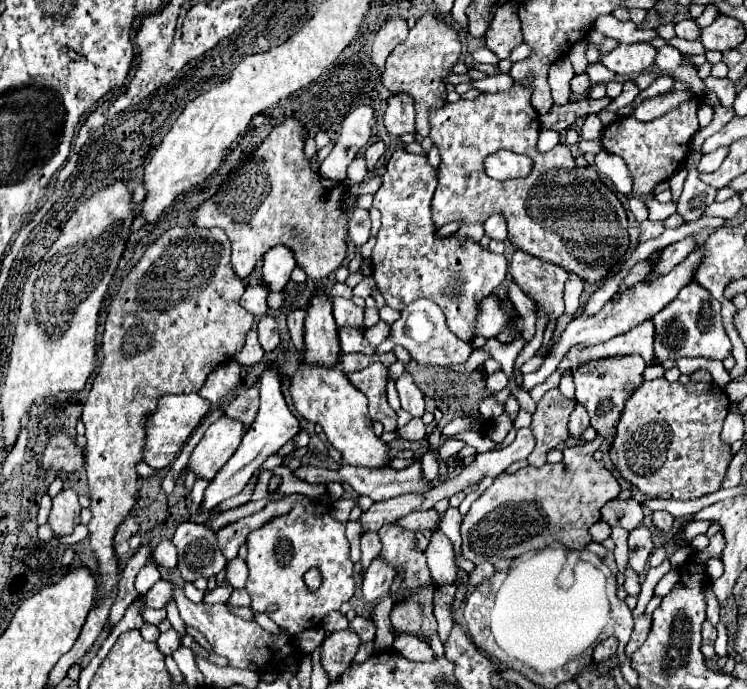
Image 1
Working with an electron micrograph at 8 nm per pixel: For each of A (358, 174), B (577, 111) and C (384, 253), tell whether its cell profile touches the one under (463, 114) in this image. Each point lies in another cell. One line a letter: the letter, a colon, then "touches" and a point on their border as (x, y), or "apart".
A: apart
B: touches (539, 122)
C: touches (431, 200)

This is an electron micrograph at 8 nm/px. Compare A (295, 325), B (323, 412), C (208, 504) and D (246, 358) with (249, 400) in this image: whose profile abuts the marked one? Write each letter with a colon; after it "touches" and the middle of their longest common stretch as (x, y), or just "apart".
A: apart
B: apart
C: touches (257, 409)
D: apart

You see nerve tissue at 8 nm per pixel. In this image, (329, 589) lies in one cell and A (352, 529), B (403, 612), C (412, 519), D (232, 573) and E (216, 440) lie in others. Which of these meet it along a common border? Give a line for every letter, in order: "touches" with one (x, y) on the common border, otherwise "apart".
A: touches (349, 544)
B: apart
C: apart
D: touches (248, 573)
E: apart

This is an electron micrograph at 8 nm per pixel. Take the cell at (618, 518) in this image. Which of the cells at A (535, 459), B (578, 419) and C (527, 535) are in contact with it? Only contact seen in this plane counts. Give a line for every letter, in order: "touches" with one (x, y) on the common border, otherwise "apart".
A: apart
B: apart
C: touches (604, 504)

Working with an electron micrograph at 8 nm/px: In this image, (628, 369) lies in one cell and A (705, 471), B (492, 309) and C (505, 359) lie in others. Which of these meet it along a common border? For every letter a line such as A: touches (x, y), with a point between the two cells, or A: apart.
A: touches (623, 408)
B: apart
C: apart

